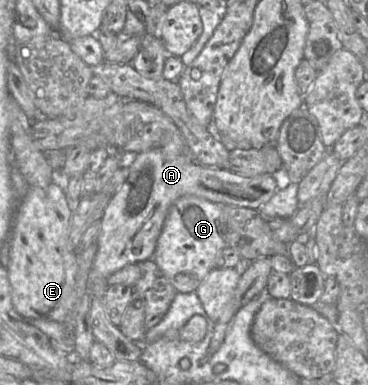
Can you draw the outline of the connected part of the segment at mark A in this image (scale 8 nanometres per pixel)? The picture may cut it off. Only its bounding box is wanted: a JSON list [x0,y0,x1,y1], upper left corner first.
[90,148,280,297]

